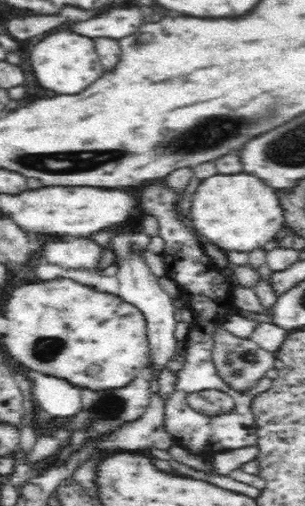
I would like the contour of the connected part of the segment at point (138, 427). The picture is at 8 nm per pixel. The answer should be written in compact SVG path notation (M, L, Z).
M151 396L151 404L141 419L130 426L124 426L120 435L105 445L128 447L128 451L142 449L165 449L178 442L172 433L166 431L165 404L158 396Z

